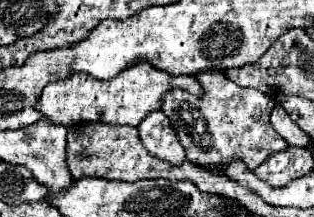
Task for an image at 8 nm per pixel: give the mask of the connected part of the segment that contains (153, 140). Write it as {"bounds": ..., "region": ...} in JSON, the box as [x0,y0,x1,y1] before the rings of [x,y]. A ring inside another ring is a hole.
{"bounds":[138,110,186,166],"region":[[[160,110],[148,114],[148,116],[140,122],[138,130],[140,130],[140,138],[142,138],[144,148],[146,148],[152,156],[170,162],[172,166],[180,166],[180,164],[186,160],[184,148],[182,148],[182,144],[178,142],[176,132],[174,132],[174,128],[170,126],[170,120],[168,120]]]}

